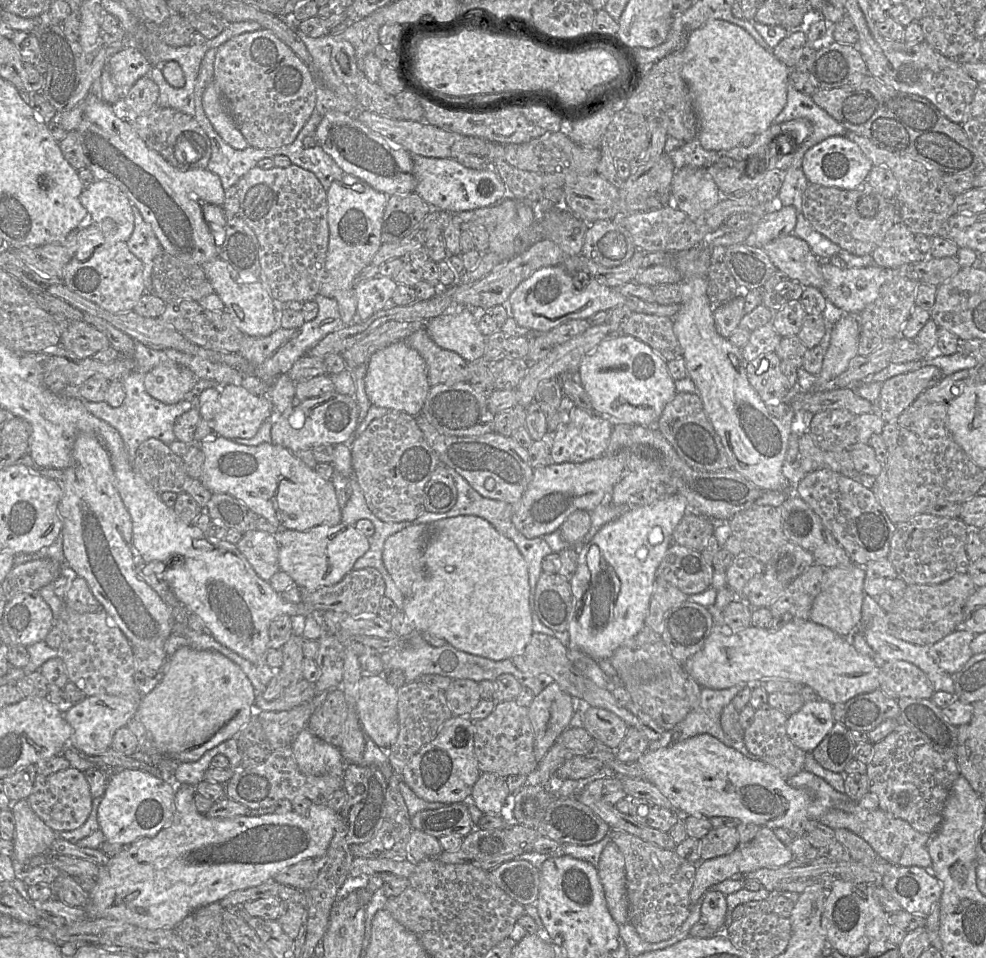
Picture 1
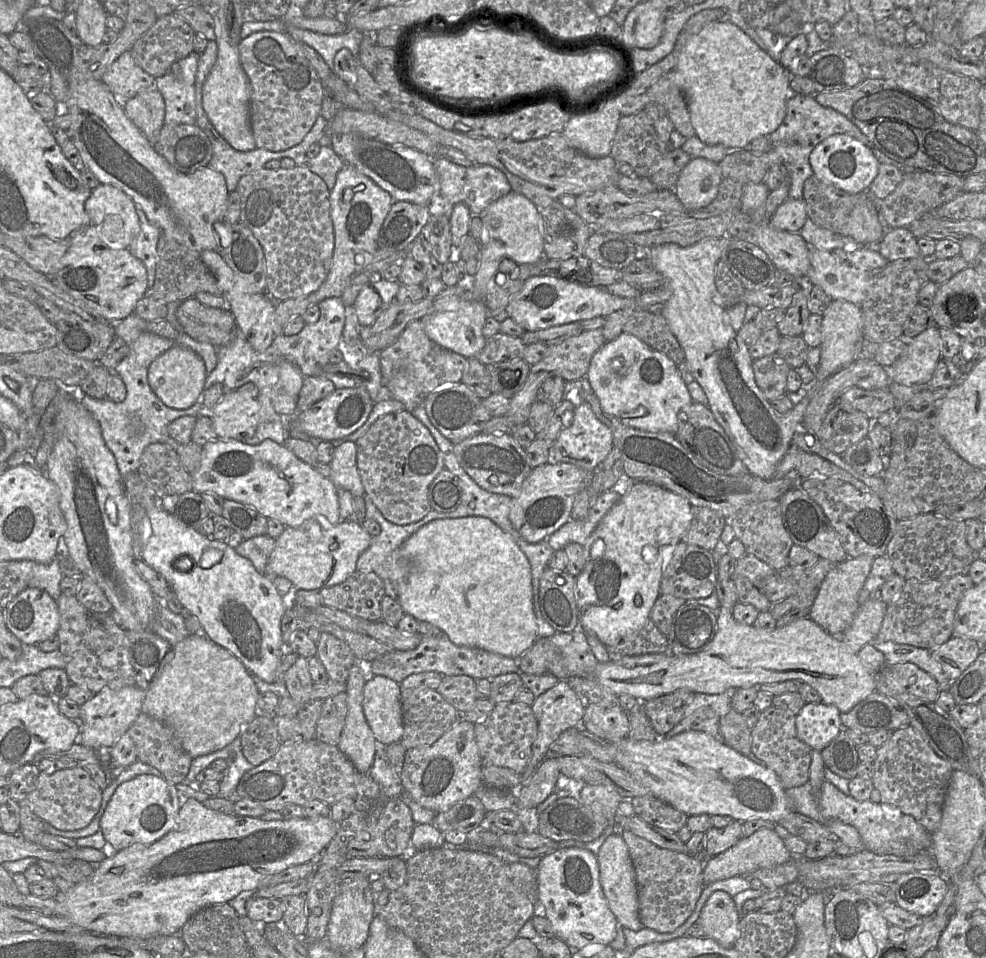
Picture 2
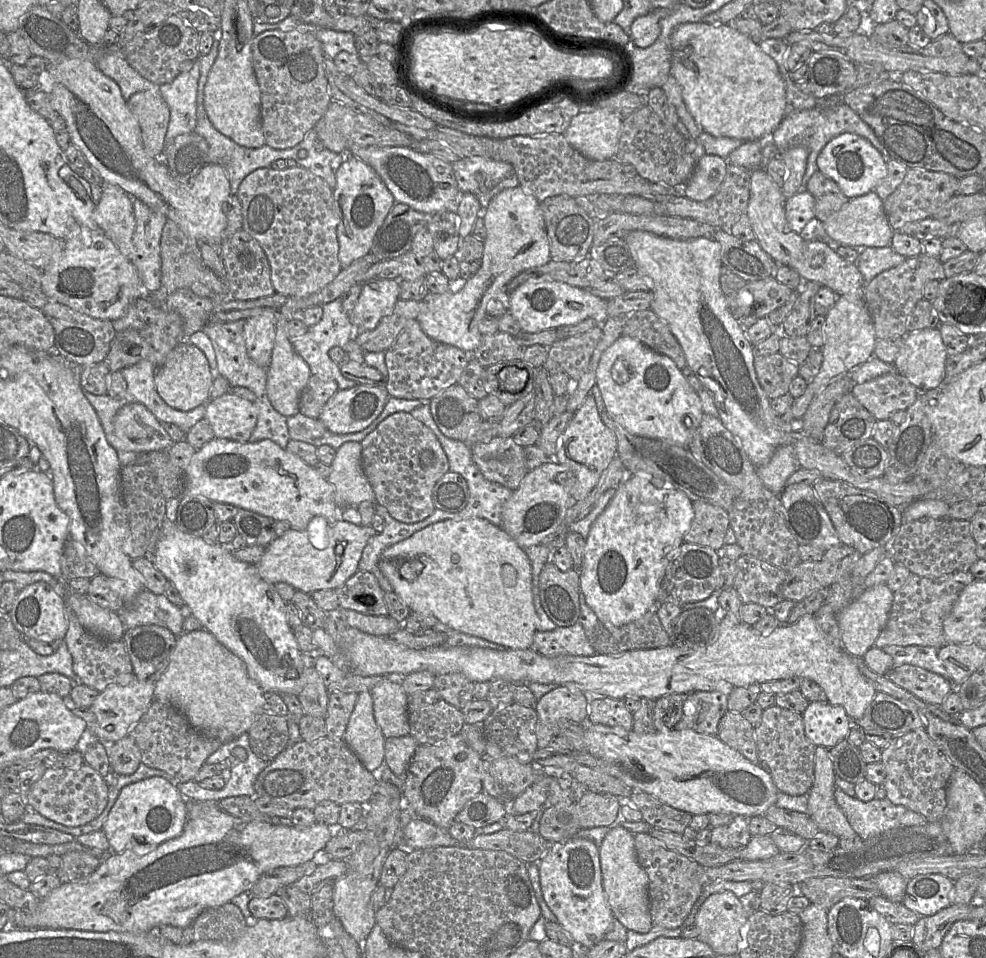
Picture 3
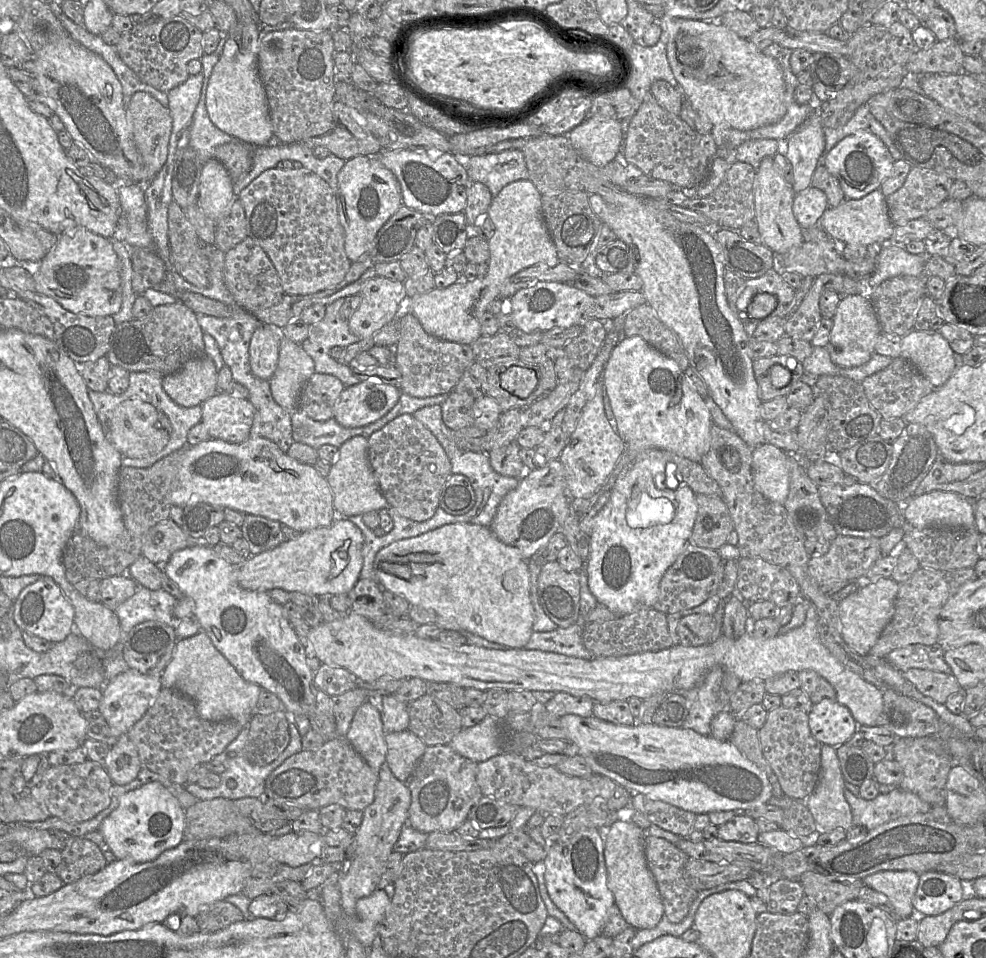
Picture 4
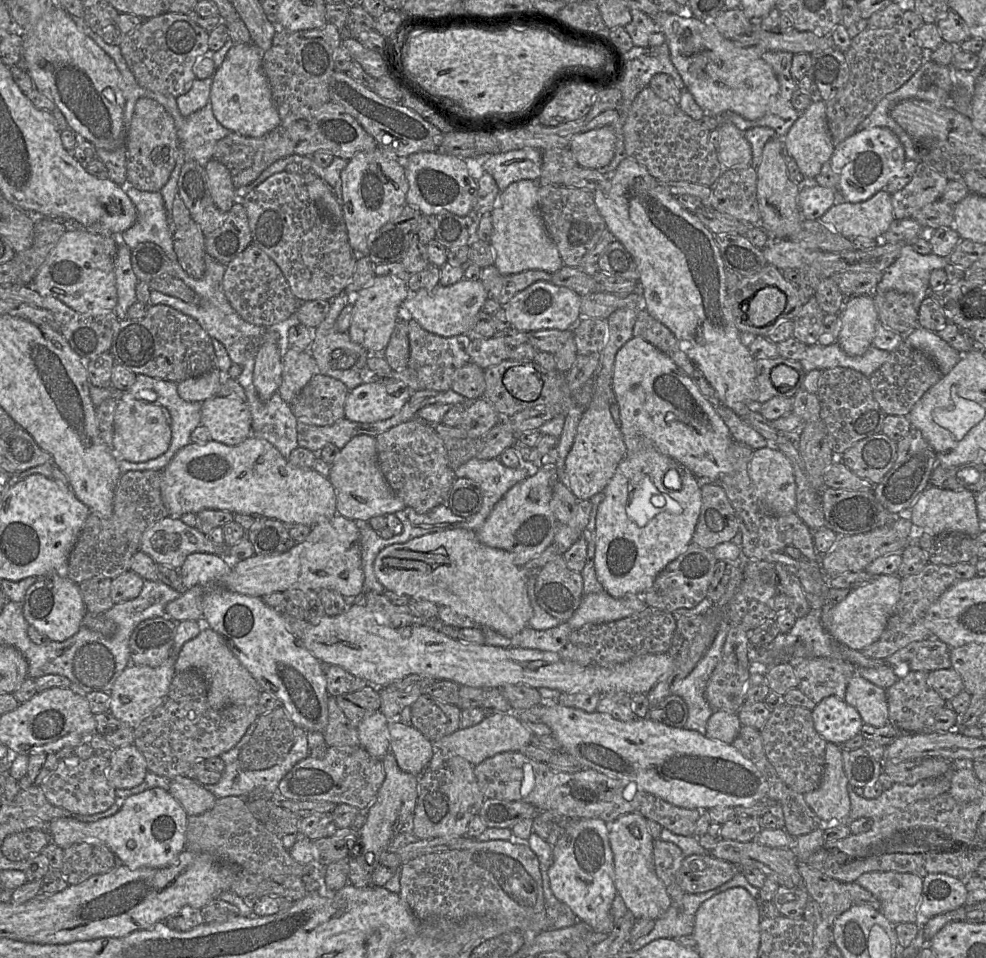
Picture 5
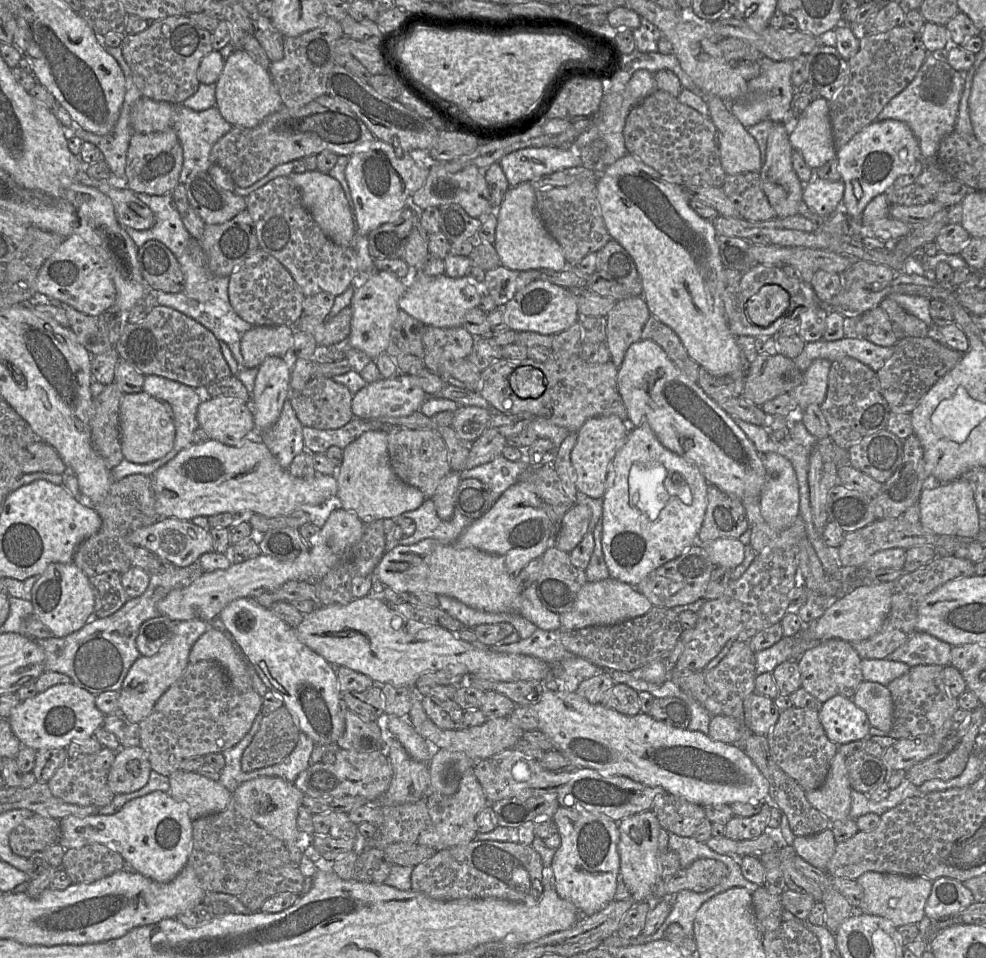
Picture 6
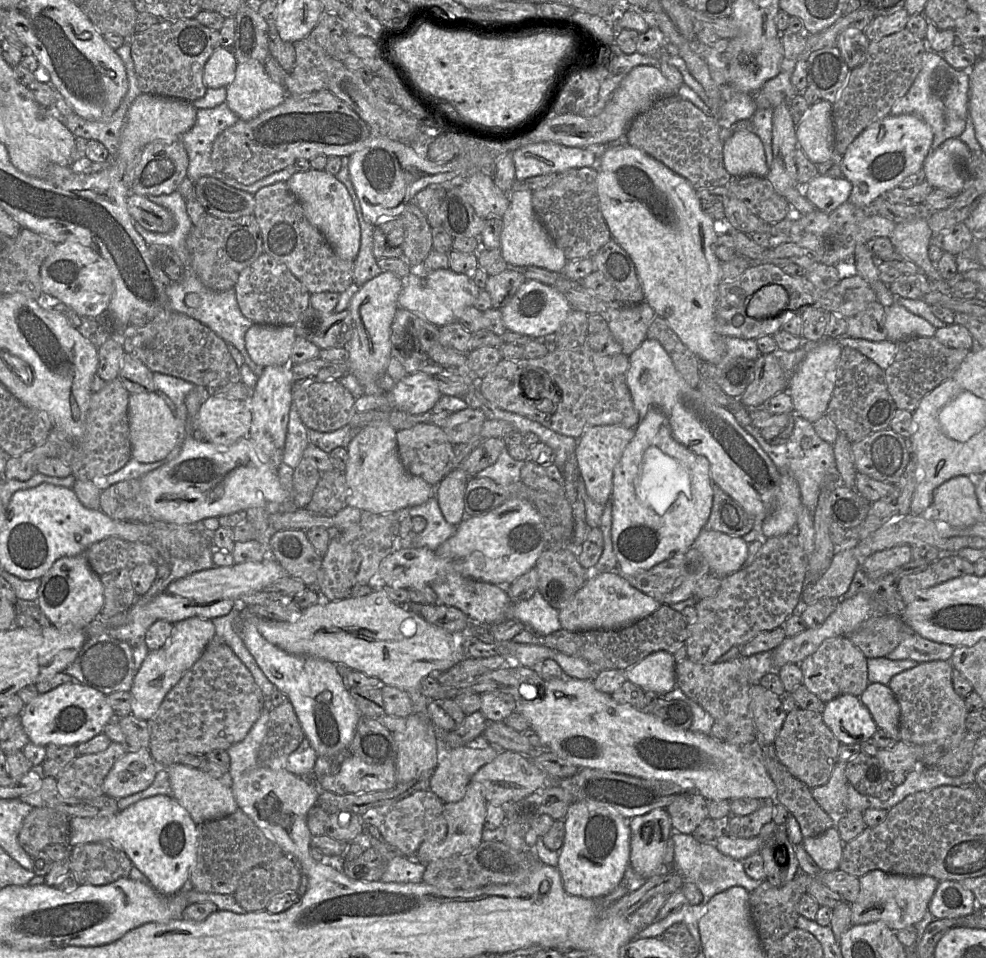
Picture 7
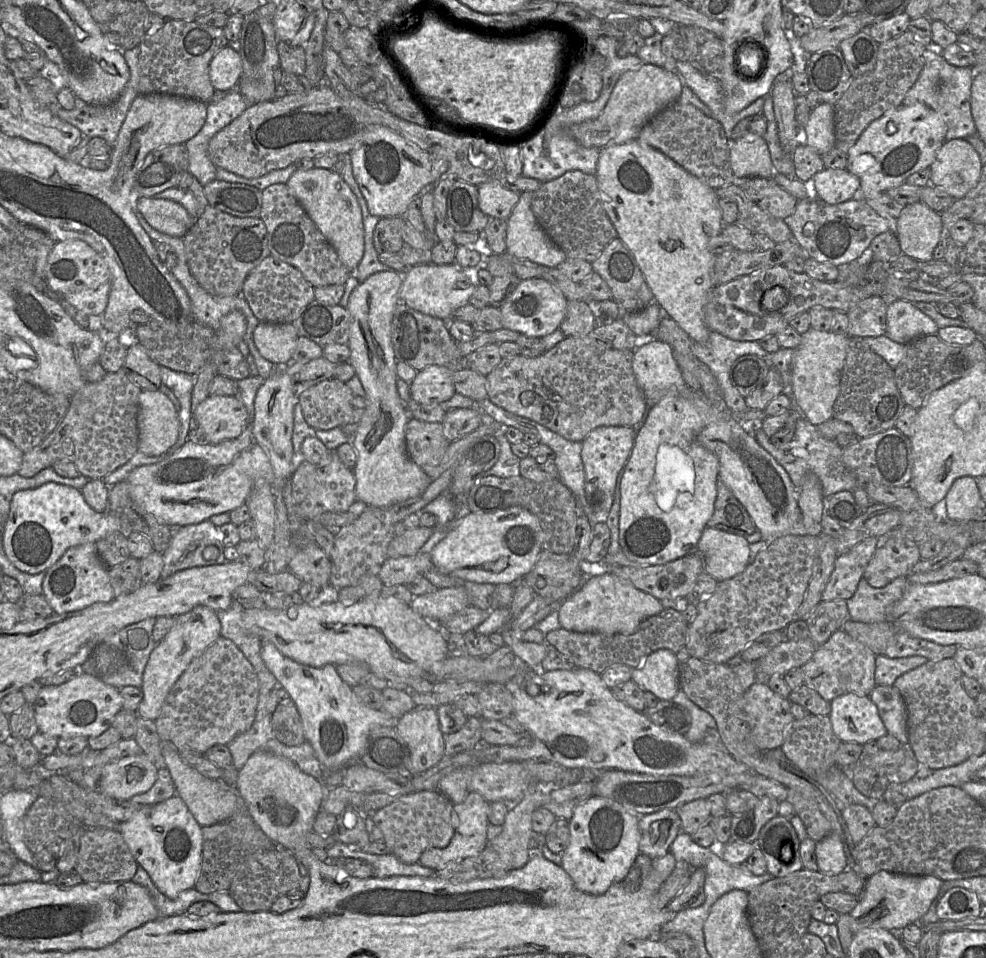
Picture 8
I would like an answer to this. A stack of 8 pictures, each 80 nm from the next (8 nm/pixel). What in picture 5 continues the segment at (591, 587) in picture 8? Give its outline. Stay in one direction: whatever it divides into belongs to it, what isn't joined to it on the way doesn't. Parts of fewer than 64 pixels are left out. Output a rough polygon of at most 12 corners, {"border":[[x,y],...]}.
{"border":[[584,595],[567,623],[621,620],[646,608],[641,595]]}

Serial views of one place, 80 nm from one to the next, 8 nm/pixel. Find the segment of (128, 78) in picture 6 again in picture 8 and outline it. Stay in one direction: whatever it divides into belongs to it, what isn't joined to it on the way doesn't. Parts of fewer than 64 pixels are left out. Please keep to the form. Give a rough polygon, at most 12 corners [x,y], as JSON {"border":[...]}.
{"border":[[139,47],[124,50],[129,81],[109,105],[77,100],[66,110],[52,103],[62,121],[114,147],[138,95]]}

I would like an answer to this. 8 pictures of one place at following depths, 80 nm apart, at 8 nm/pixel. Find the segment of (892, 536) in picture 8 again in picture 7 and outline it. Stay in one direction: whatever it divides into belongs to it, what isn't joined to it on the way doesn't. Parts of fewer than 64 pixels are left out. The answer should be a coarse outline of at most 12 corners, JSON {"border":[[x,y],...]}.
{"border":[[911,546],[875,552],[862,570],[876,580],[909,563]]}

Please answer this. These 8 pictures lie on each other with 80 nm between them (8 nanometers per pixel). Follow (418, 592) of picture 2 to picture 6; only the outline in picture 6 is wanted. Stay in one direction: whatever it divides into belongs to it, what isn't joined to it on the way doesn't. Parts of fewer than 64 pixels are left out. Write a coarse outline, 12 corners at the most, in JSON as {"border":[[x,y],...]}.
{"border":[[426,538],[375,568],[396,592],[516,612],[503,556]]}

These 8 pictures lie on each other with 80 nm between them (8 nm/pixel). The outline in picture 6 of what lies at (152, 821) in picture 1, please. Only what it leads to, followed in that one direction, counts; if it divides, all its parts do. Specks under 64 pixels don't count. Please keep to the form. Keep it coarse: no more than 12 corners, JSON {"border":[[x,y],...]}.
{"border":[[169,792],[59,820],[65,850],[103,844],[159,883],[187,865],[192,821]]}

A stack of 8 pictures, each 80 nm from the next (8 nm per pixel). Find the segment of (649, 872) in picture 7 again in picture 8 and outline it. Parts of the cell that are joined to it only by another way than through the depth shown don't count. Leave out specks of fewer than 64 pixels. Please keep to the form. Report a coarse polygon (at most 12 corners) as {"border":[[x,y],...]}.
{"border":[[674,809],[640,816],[639,851],[664,856],[681,832]]}

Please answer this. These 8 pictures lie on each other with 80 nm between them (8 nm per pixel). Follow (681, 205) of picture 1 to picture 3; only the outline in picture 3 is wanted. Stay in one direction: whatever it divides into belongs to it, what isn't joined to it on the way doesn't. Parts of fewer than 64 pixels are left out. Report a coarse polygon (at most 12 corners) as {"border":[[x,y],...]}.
{"border":[[703,155],[684,185],[684,196],[704,201],[725,178],[728,159]]}

